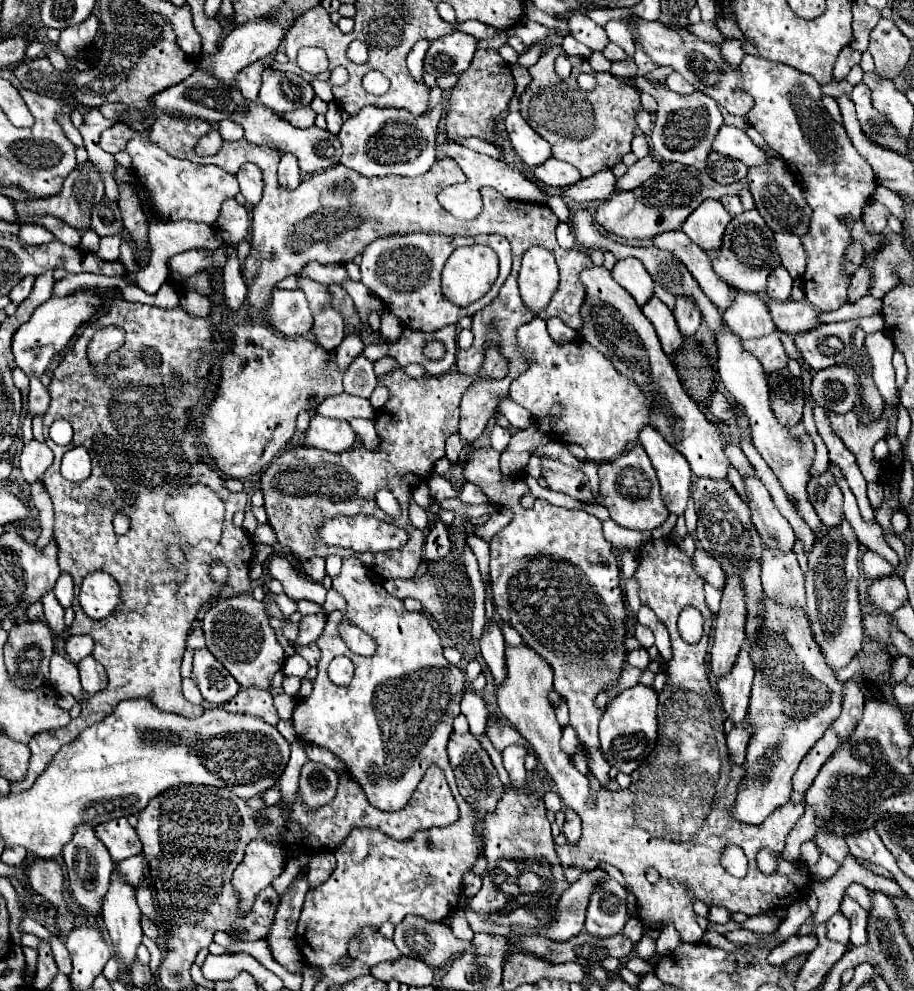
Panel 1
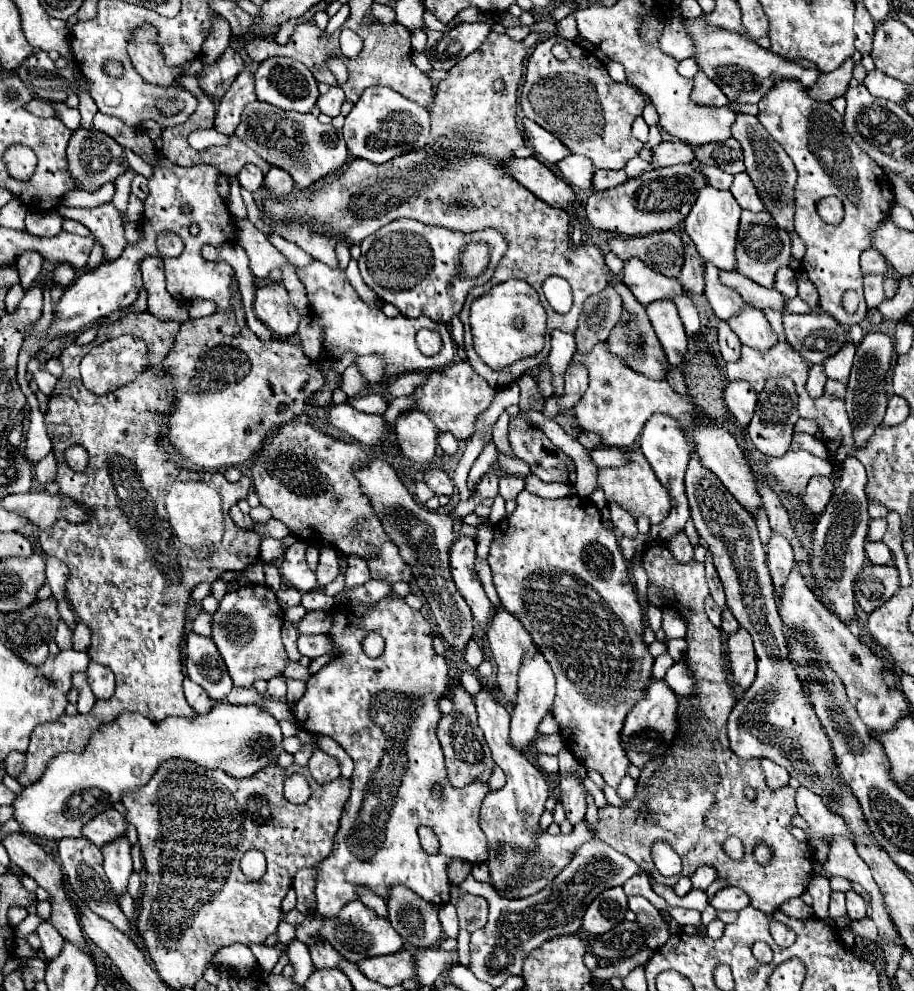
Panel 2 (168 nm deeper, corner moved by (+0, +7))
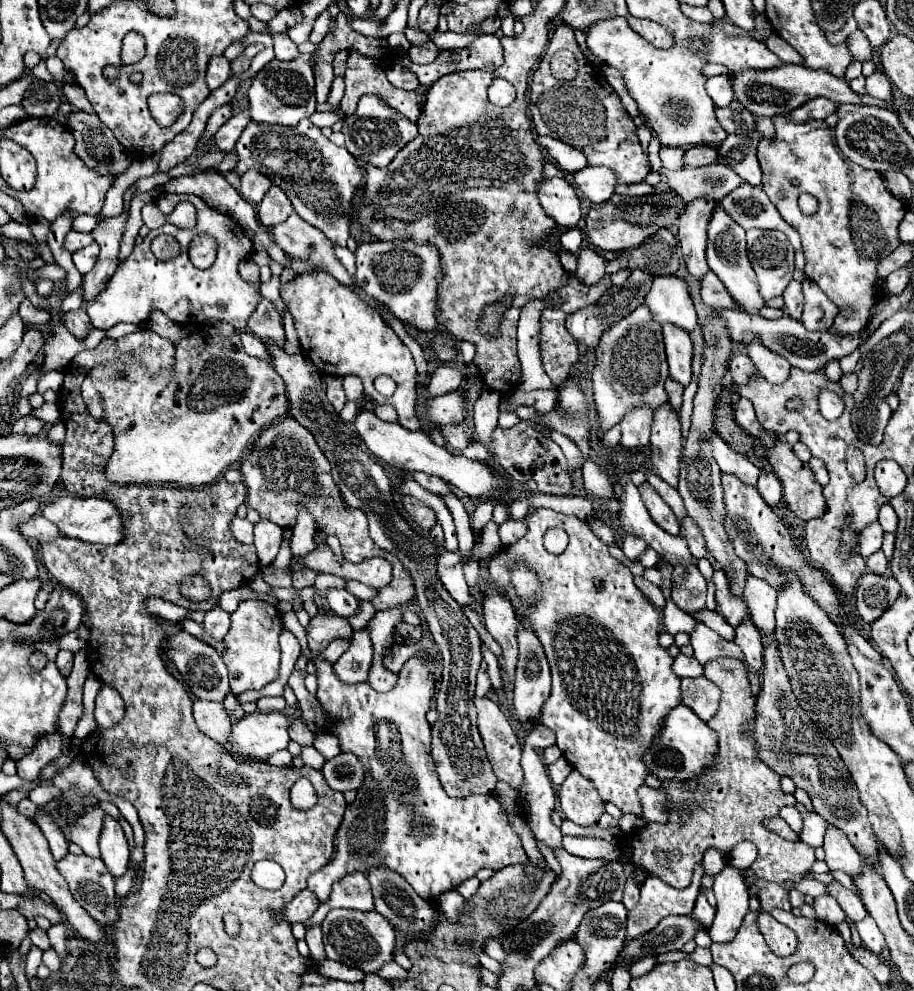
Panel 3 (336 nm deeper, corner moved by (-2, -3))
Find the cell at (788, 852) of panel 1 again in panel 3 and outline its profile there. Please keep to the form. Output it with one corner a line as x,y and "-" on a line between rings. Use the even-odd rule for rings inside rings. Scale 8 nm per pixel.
797,803
797,811
803,817
803,831
799,833
801,841
807,843
809,847
817,849
823,845
823,835
827,831
827,823
823,817
819,817
815,811
807,811
803,803

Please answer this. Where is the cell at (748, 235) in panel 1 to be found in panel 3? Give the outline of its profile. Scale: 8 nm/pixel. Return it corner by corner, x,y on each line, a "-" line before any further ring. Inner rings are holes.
767,229
747,231
747,255
765,301
779,297
793,277
793,245
785,233

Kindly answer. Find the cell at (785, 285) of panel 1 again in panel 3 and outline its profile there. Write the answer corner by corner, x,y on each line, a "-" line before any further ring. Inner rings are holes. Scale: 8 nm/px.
791,281
787,285
787,289
783,291
783,301
785,301
785,311
795,317
801,319
801,311
803,311
803,293
801,293
801,283
799,281

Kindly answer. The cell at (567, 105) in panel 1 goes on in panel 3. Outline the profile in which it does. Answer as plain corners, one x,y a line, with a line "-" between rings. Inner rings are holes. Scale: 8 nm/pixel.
561,25
555,31
545,57
541,59
539,67
533,73
529,111
537,135
549,135
571,147
577,147
579,151
583,151
589,165
603,165
613,169
613,173
617,175
617,183
625,183
625,185
641,183
651,171
649,161
645,159
641,143
637,139
637,125
621,105
619,95
607,83
603,71
599,67
593,67
585,59
585,55
581,53
575,41
573,29
567,25
-
559,49
573,51
579,63
579,75
571,81
559,81
549,71
549,59

